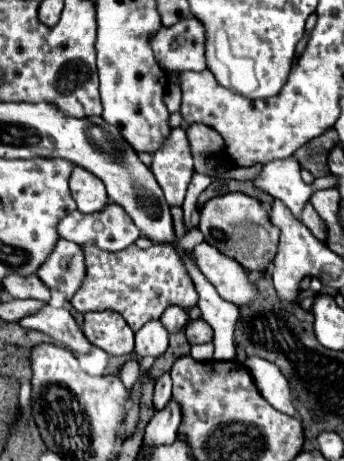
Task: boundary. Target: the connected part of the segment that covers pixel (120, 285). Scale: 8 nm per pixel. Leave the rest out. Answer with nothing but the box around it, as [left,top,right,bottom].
[70,244,198,332]

